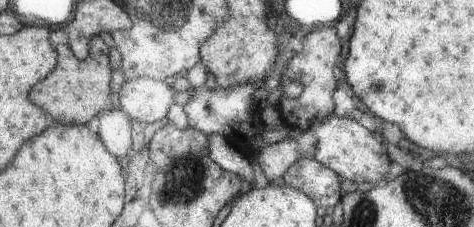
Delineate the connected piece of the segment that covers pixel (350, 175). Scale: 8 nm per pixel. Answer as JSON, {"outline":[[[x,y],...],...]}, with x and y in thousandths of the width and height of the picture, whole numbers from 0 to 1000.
{"outline":[[[707,502],[662,529],[652,573],[669,617],[660,696],[709,758],[715,784],[751,806],[781,802],[789,815],[810,797],[823,722],[812,678],[814,643],[808,643],[812,621],[800,626],[802,595],[795,581],[781,586],[753,524],[713,515]]]}

